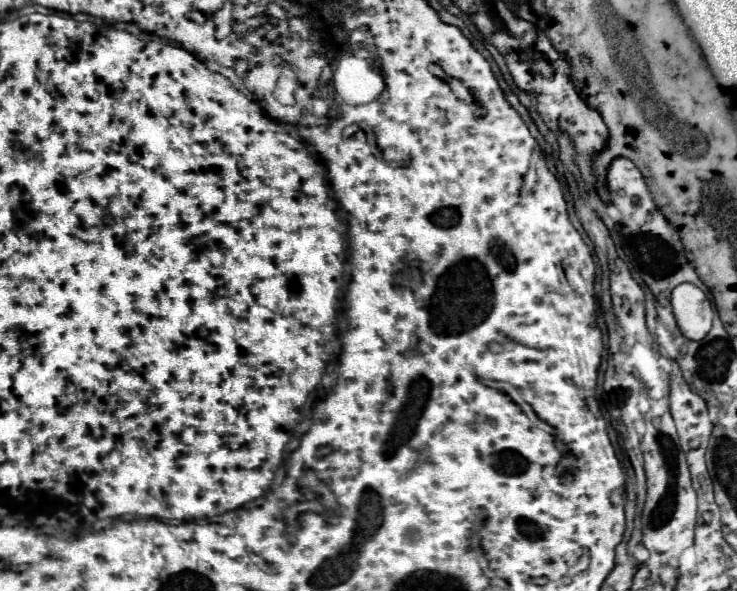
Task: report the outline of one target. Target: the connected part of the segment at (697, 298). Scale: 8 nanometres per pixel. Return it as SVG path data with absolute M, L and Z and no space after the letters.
M682 283L672 291L672 309L680 331L688 339L704 339L712 327L714 309L708 297L690 283Z

